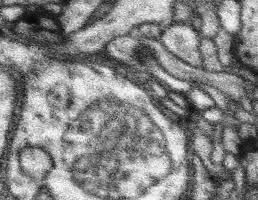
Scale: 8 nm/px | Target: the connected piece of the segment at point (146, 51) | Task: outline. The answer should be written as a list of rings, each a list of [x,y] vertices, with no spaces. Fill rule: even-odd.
[[[128,35],[117,36],[106,44],[106,52],[112,58],[126,64],[128,70],[147,72],[168,90],[186,94],[191,89],[191,81],[172,76],[160,66],[152,51],[141,43],[140,38]]]

